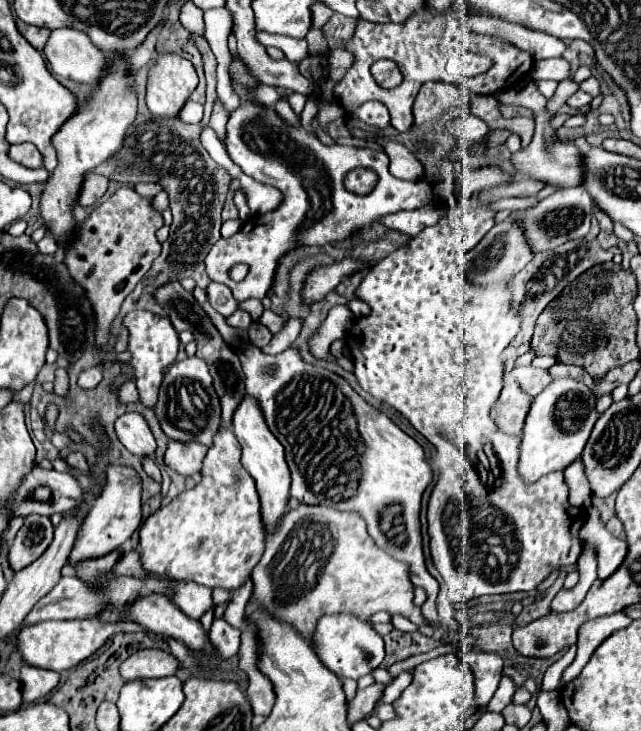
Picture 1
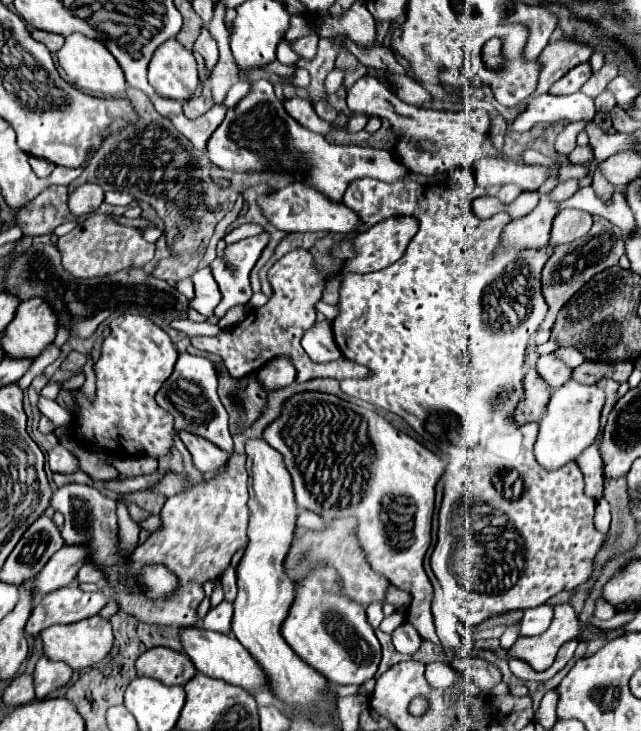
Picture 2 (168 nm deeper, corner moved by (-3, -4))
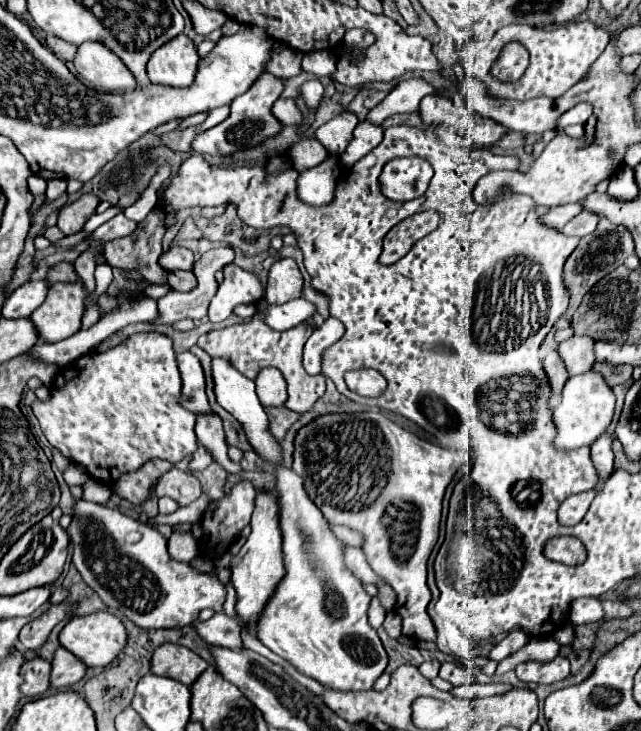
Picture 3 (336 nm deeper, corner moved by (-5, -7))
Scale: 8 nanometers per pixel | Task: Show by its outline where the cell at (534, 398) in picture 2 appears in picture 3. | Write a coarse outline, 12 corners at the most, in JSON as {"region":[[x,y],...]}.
{"region":[[558,352],[542,360],[550,384],[550,408],[560,400],[566,382],[566,368],[558,360]]}

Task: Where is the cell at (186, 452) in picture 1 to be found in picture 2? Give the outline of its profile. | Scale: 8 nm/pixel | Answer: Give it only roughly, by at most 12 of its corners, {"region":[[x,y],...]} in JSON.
{"region":[[180,431],[202,473],[222,469],[230,453],[194,433]]}

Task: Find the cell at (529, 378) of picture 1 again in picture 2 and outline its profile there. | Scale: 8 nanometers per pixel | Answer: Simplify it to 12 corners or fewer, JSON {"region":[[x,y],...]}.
{"region":[[556,355],[538,359],[538,373],[552,389],[562,387],[572,377]]}

